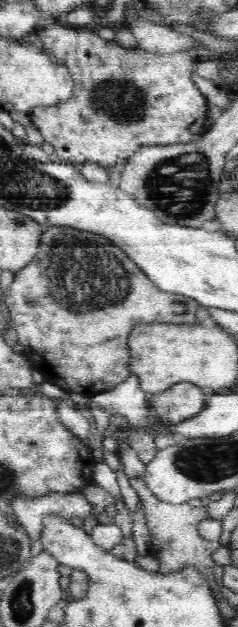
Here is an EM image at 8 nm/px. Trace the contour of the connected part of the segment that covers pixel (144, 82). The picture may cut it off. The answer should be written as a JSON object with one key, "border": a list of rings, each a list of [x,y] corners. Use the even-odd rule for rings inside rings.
{"border":[[[58,23],[40,31],[38,39],[46,49],[46,55],[62,60],[74,80],[74,91],[68,101],[46,107],[38,105],[27,111],[31,123],[54,147],[56,160],[76,166],[92,162],[108,168],[122,164],[142,146],[192,142],[206,131],[209,103],[192,80],[196,59],[189,53],[154,54],[138,47],[126,48],[113,39],[102,39],[92,28]]]}

